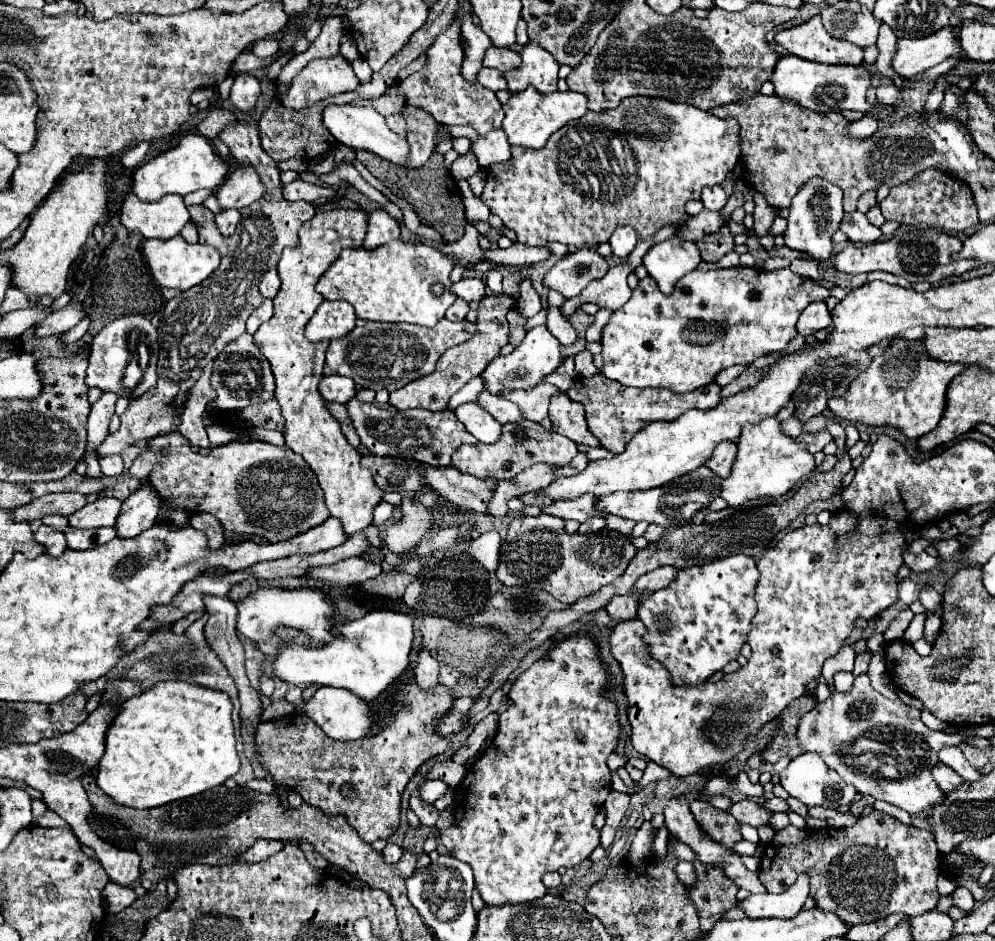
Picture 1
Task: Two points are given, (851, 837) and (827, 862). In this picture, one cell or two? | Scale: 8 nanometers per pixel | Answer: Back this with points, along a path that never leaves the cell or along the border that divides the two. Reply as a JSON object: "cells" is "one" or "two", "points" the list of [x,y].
{"cells":"one","points":[[828,857]]}

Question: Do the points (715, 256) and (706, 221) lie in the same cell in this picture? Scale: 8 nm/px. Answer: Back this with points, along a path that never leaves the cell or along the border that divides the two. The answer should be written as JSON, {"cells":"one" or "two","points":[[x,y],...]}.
{"cells":"two","points":[[696,242],[697,240],[704,238],[707,234],[714,234],[715,232],[718,232],[721,229],[721,226],[727,224]]}

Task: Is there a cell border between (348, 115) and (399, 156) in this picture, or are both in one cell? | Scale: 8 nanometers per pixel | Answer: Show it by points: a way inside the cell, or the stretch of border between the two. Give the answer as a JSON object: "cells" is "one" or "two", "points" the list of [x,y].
{"cells":"one","points":[[369,138]]}

